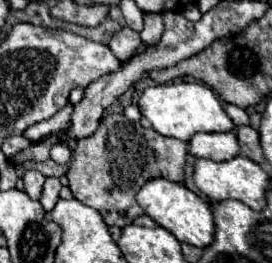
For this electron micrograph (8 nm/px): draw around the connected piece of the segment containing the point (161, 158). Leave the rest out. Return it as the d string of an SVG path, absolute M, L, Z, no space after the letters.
M111 114L101 120L95 134L79 140L73 154L73 162L69 164L69 172L67 172L69 188L77 200L99 210L107 226L125 228L133 224L137 216L145 214L143 208L135 200L141 186L151 178L167 178L171 182L183 182L185 158L187 158L187 142L177 140L177 138L165 138L157 134L153 128L143 128L139 122L127 120L123 114Z

